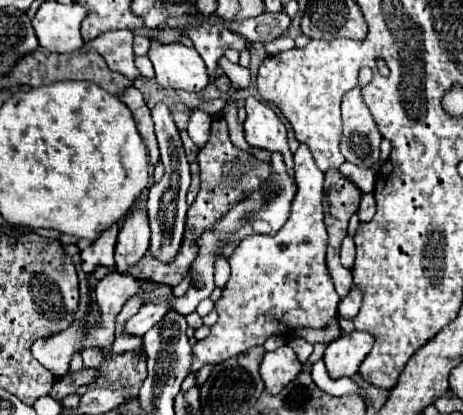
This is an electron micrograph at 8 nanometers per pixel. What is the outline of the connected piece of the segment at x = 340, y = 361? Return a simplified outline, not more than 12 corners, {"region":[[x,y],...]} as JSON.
{"region":[[361,331],[341,335],[323,355],[331,379],[353,377],[373,347]]}

